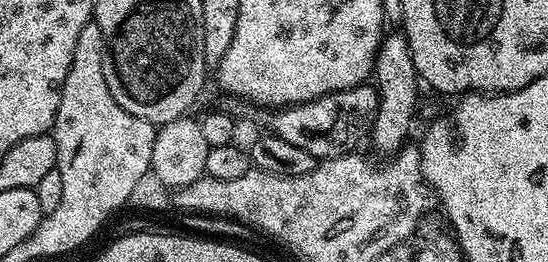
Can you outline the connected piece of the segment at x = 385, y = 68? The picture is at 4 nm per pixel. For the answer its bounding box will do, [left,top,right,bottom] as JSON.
[369,31,421,154]

